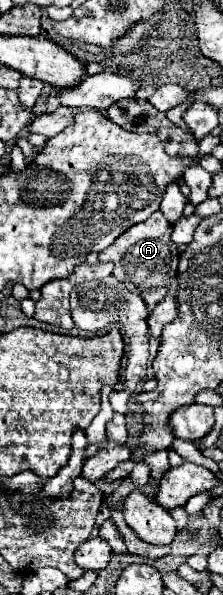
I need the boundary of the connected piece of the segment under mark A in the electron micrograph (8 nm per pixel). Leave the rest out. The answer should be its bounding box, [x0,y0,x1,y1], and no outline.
[98,212,180,310]

